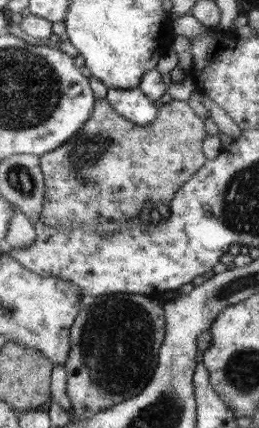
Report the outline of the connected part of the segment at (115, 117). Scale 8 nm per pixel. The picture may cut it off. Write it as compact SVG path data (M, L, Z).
M97 98L83 127L66 144L39 157L45 183L39 221L52 228L88 230L92 226L100 232L117 233L128 220L138 219L146 201L154 208L156 203L168 206L180 187L206 164L203 153L204 137L208 135L205 121L206 118L198 116L186 100L172 98L157 109L151 124L136 125L122 117L106 98Z

